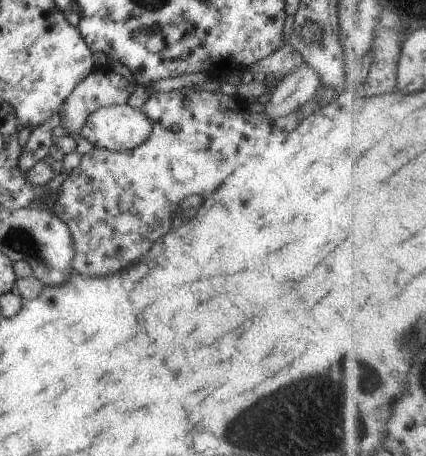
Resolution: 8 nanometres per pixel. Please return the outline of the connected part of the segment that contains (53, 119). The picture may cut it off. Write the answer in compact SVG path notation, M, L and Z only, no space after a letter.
M60 108L45 122L38 124L29 134L25 145L22 147L17 159L17 166L27 171L35 162L42 160L47 155L48 147L52 144L52 128L60 124Z

